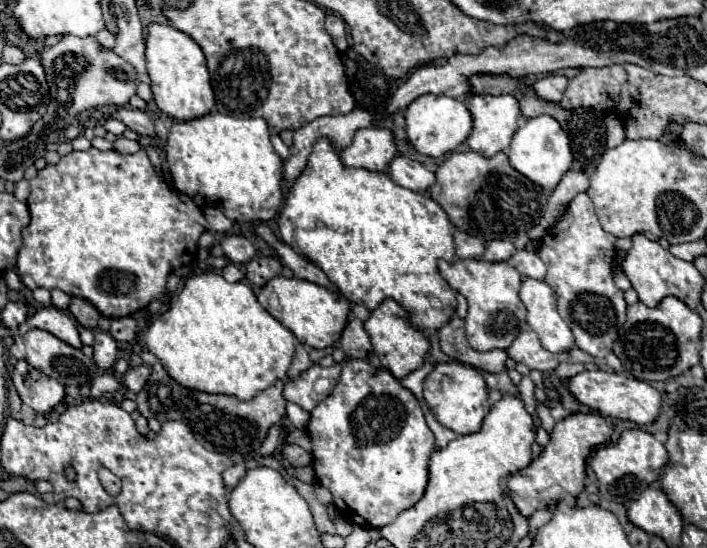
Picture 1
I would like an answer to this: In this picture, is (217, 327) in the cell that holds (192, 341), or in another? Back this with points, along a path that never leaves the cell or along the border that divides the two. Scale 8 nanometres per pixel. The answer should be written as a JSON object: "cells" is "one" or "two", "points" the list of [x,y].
{"cells":"one","points":[[204,332]]}

